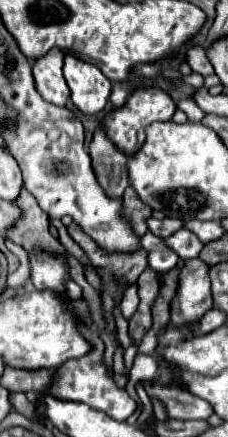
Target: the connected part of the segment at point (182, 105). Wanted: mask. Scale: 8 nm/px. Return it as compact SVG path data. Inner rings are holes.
M180 100L176 106L178 106L180 110L184 110L184 112L186 112L186 116L190 118L190 122L200 122L200 120L202 120L202 116L206 114L204 110L200 110L200 108L198 108L198 104L196 104L194 100Z

